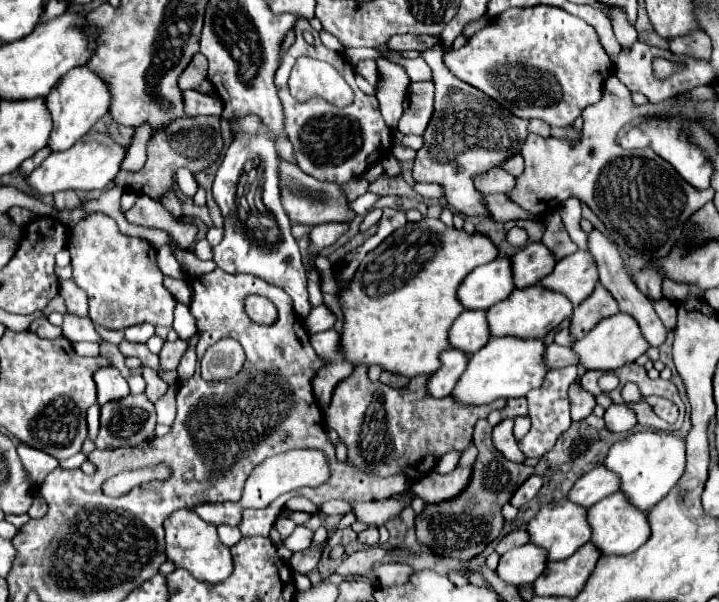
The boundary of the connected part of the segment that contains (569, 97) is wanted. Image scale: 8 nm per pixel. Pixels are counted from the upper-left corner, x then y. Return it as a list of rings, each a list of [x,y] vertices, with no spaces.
[[[548,5],[504,11],[462,49],[446,51],[444,65],[516,117],[542,119],[552,127],[572,125],[586,105],[598,103],[604,81],[614,73],[592,25]]]

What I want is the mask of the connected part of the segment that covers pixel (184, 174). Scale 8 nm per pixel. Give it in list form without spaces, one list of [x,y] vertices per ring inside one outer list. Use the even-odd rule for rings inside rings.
[[[180,168],[176,171],[177,182],[180,190],[187,196],[193,197],[197,191],[198,184],[192,173],[187,169]]]

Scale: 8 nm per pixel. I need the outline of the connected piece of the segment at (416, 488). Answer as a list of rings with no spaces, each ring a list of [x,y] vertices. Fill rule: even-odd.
[[[470,467],[468,469],[454,469],[448,475],[430,473],[416,481],[412,485],[412,491],[422,497],[426,503],[440,503],[448,499],[450,495],[458,495],[470,479]]]

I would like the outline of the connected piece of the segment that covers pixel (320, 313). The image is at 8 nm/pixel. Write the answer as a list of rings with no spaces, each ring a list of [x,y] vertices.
[[[324,305],[314,307],[314,309],[308,313],[308,317],[302,319],[302,323],[304,323],[304,327],[306,327],[308,333],[326,331],[326,329],[330,329],[330,327],[334,325],[334,321],[336,321],[334,315],[332,315]]]

